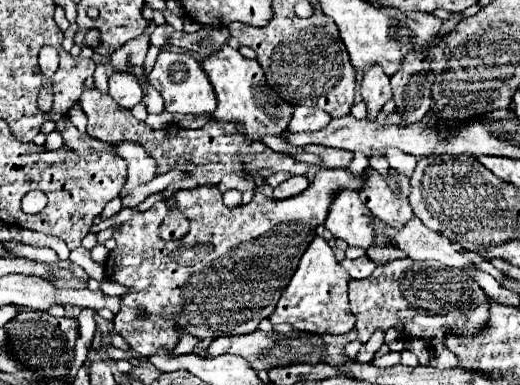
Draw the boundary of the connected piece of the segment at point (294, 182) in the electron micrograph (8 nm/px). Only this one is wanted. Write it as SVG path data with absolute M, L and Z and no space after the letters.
M291 176L289 180L285 180L283 184L279 184L273 192L273 198L275 200L285 200L285 198L291 198L291 196L297 196L301 194L303 190L307 190L309 186L309 180L305 176Z

